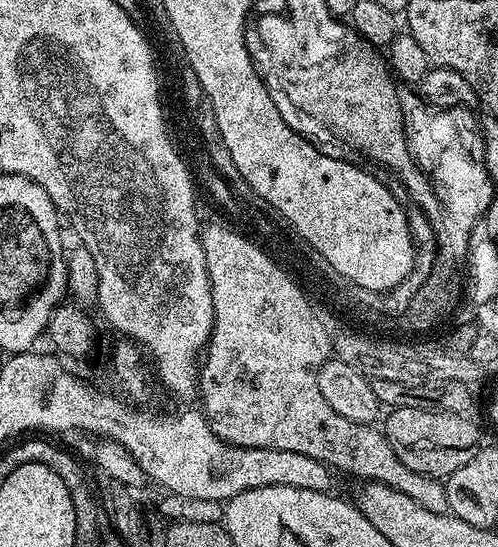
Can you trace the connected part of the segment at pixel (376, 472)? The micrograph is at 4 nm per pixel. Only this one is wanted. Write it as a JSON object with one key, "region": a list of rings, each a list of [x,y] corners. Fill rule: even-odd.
{"region":[[[210,223],[210,225],[204,224],[202,226],[201,240],[203,250],[205,251],[205,259],[207,260],[209,279],[211,280],[215,322],[213,323],[211,340],[208,341],[207,348],[201,358],[197,397],[198,400],[203,400],[201,412],[211,425],[211,430],[222,441],[227,441],[237,447],[245,447],[246,449],[249,447],[265,447],[266,449],[297,451],[301,455],[309,455],[313,459],[322,461],[324,465],[332,470],[338,471],[338,469],[341,469],[345,473],[356,473],[357,476],[363,477],[359,479],[362,479],[364,482],[376,481],[377,483],[385,483],[389,487],[401,491],[401,495],[409,495],[409,499],[421,503],[421,507],[426,507],[428,511],[448,512],[449,500],[446,499],[446,487],[440,478],[430,477],[417,471],[409,471],[409,467],[405,467],[405,463],[401,463],[401,459],[397,459],[397,451],[393,451],[393,447],[387,441],[387,434],[382,428],[376,427],[374,424],[362,425],[361,423],[353,423],[353,419],[345,419],[345,415],[337,415],[337,411],[333,411],[333,407],[329,407],[329,403],[325,403],[325,395],[321,395],[321,387],[317,387],[317,373],[320,365],[328,360],[332,354],[329,351],[323,329],[320,328],[320,320],[316,320],[312,316],[311,309],[307,308],[307,304],[304,304],[303,297],[300,296],[299,290],[295,289],[291,281],[287,281],[287,277],[283,277],[283,273],[279,273],[279,269],[275,269],[275,265],[271,265],[271,261],[267,261],[267,257],[263,257],[263,253],[255,253],[255,249],[251,249],[251,245],[247,245],[247,242],[250,240],[248,236],[239,241],[239,237],[232,236],[232,233],[226,232],[216,223]]]}

